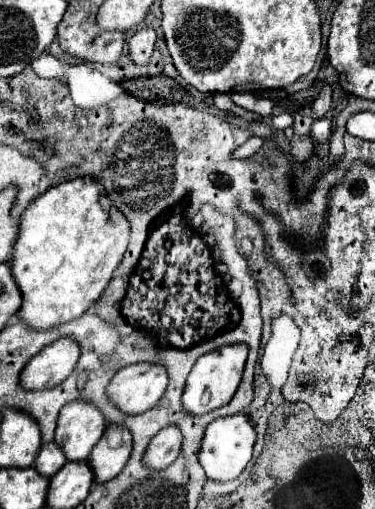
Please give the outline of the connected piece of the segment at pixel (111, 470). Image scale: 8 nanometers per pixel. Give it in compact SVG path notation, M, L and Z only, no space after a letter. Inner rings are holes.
M107 426L101 440L95 444L87 464L91 466L95 484L115 478L131 454L131 434L119 426Z

